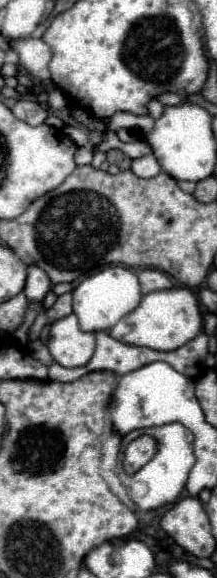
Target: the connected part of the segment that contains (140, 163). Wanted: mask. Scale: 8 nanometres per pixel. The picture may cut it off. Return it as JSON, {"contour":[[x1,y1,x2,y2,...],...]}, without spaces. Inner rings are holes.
{"contour":[[147,154,147,156,143,156,143,158,133,160,131,170,133,170,137,176,141,176,141,178,153,178,153,176,157,176,157,174,161,172,161,164,159,164,159,160,155,158,155,154]]}

